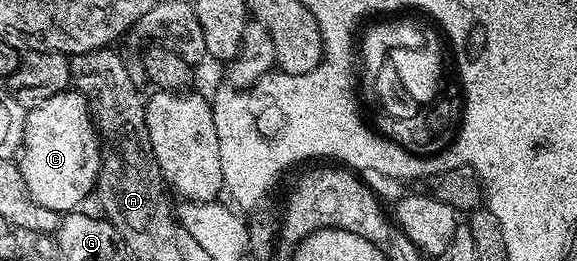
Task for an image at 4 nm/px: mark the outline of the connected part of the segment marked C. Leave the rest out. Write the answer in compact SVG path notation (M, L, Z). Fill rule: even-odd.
M65 90L27 111L16 164L27 193L43 209L68 213L94 194L101 168L101 140L93 126L89 102L80 91Z

